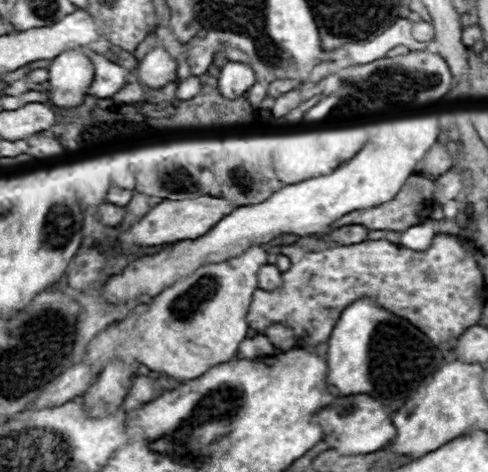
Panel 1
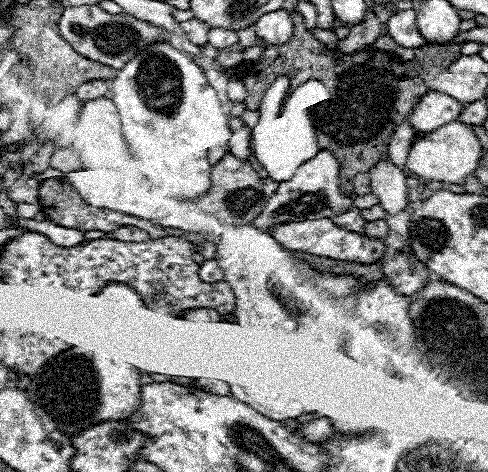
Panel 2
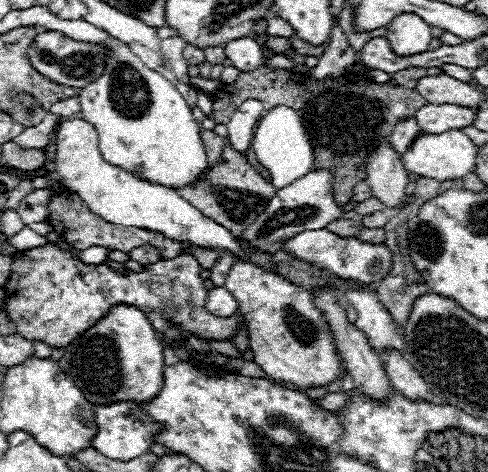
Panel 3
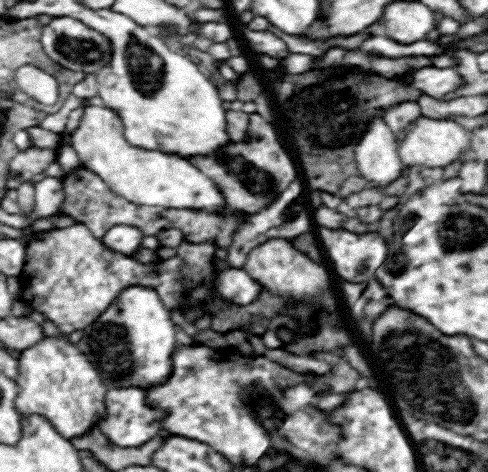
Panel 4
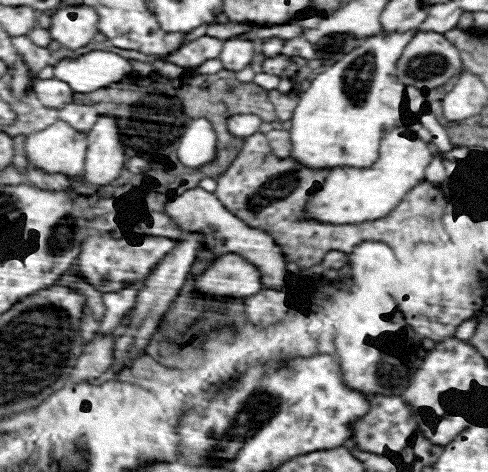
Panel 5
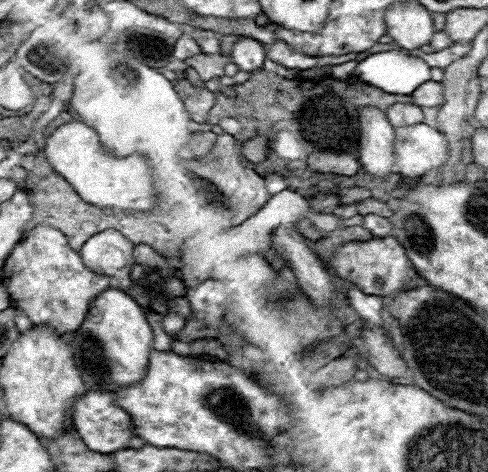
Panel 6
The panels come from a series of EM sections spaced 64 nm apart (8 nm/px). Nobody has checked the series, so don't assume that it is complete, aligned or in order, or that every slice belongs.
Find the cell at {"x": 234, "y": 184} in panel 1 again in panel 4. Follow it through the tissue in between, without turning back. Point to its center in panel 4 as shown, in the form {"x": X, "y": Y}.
{"x": 250, "y": 173}

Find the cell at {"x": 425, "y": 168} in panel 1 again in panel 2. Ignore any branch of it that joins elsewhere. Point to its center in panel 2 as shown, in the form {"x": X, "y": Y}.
{"x": 65, "y": 160}

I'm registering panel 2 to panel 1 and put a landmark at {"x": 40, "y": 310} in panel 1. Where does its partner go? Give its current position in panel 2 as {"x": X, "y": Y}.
{"x": 457, "y": 304}

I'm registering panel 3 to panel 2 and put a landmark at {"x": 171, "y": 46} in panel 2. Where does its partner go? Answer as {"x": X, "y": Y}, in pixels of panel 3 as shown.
{"x": 144, "y": 65}

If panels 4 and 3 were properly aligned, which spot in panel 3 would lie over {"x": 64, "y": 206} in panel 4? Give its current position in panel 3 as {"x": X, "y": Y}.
{"x": 44, "y": 221}

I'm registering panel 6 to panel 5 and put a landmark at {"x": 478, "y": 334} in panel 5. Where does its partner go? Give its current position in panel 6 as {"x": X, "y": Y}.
{"x": 12, "y": 332}

